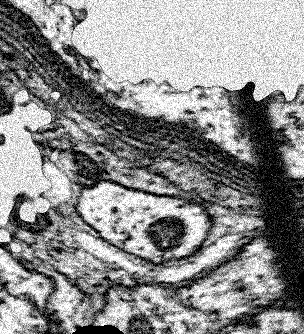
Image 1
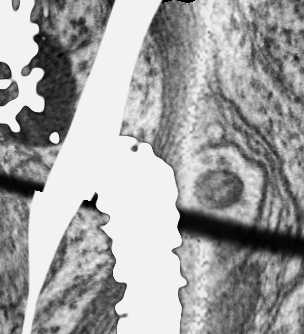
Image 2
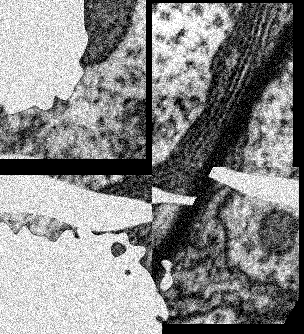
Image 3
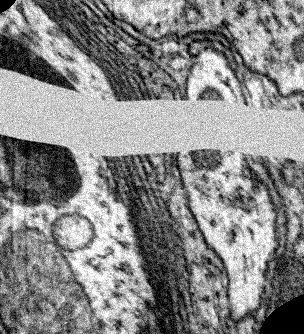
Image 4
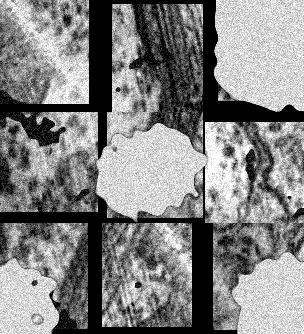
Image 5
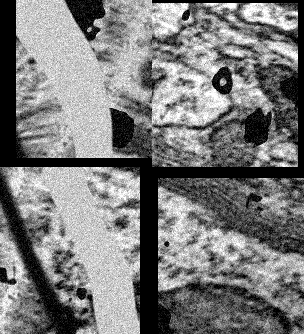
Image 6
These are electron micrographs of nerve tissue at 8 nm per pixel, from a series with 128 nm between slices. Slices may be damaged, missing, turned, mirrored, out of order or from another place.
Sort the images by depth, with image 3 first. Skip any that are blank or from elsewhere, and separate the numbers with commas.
3, 5, 6, 1, 2, 4

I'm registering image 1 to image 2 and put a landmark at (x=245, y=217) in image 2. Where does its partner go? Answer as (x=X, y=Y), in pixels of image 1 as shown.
(x=134, y=246)

